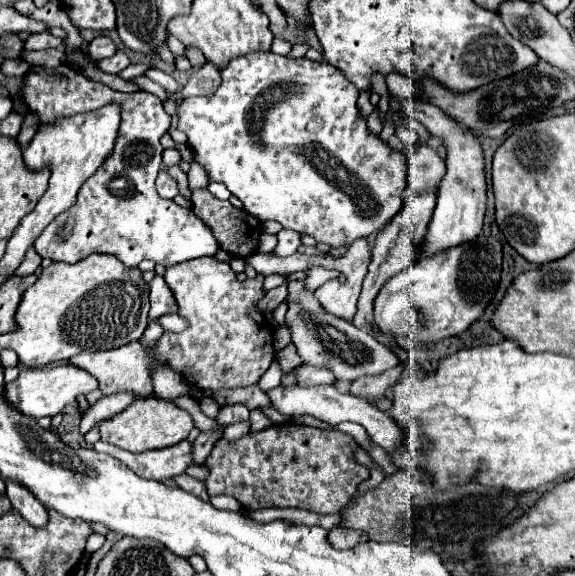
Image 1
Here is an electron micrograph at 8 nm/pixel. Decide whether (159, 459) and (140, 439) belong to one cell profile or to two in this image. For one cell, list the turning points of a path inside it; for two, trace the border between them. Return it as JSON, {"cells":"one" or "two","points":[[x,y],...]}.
{"cells":"two","points":[[101,439],[108,444],[114,444],[114,446],[135,453],[174,447],[176,444],[188,439]]}

